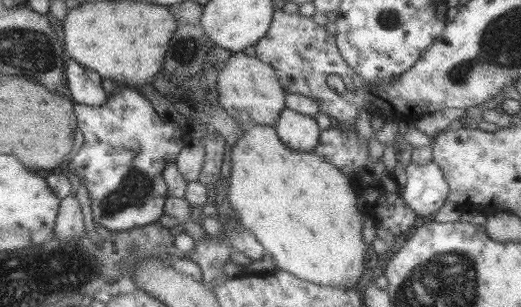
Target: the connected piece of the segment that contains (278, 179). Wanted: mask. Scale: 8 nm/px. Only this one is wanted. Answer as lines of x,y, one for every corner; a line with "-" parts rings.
252,125
244,127
244,131
244,136
232,148
231,154
232,175
230,177
229,200
231,201
233,210
237,213
236,220
238,220
238,223
242,224
250,233
253,233
256,239
265,247
267,253
274,258
277,265
276,270
291,273
293,276
299,277
304,281
311,281
318,285
359,288
370,274
364,268
364,261
366,261
366,253
368,253
371,245
366,245
362,236
362,226
366,215
358,209
359,189
356,183
346,174
342,173
340,169
337,169
336,166
330,164
326,159
319,157
314,152
294,151
286,147
280,141
275,126

